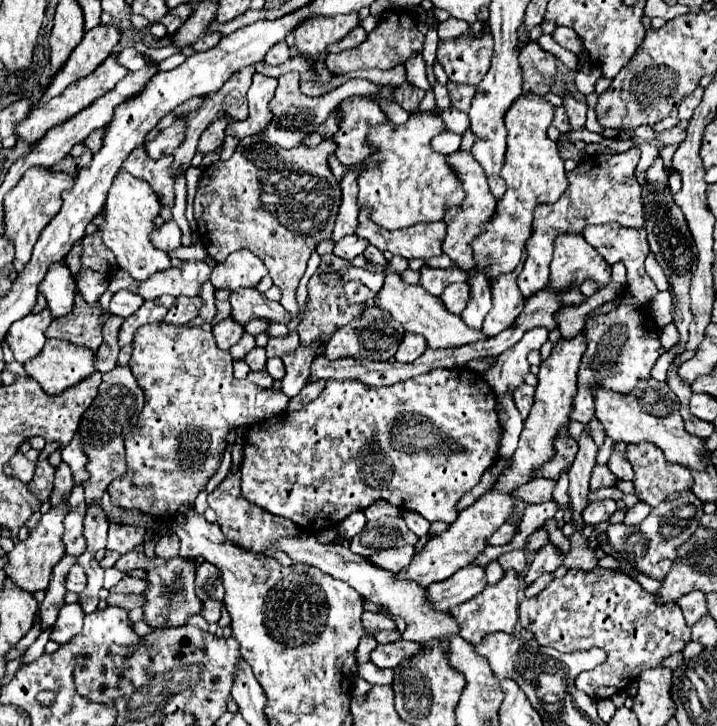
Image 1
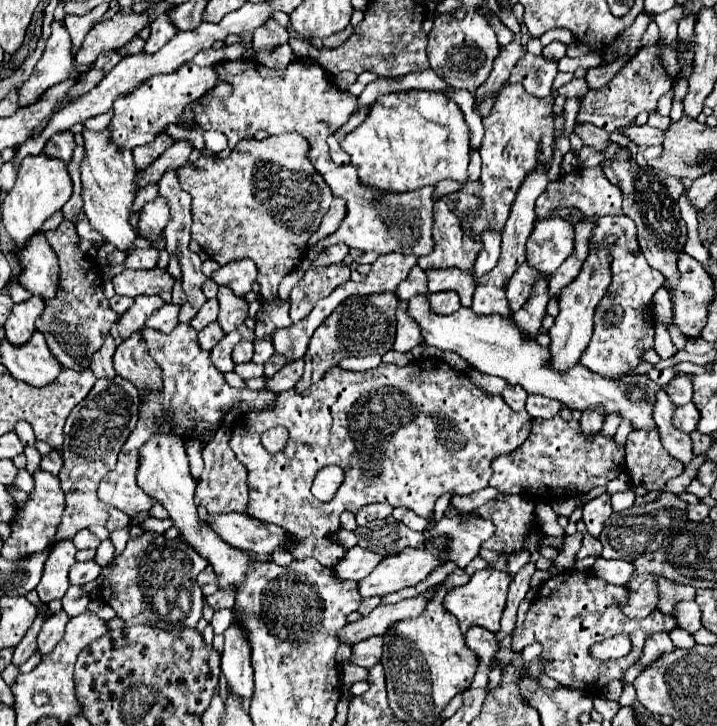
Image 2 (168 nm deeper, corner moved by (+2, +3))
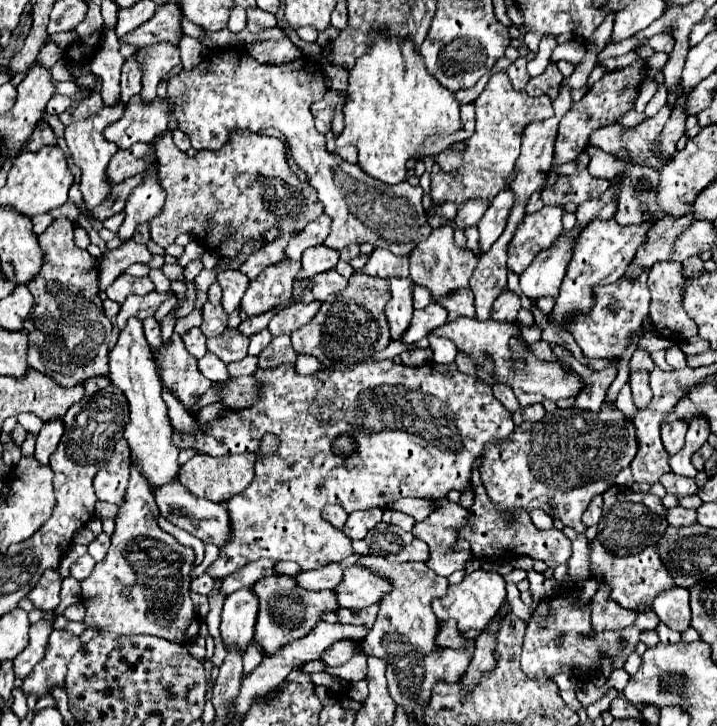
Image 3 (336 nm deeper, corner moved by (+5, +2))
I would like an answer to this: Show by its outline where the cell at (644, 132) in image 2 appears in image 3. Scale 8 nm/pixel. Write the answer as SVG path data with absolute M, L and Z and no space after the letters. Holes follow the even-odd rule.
M603 125L601 129L597 129L597 133L593 133L593 137L589 137L589 145L605 153L617 153L621 149L619 135L621 135L621 125Z

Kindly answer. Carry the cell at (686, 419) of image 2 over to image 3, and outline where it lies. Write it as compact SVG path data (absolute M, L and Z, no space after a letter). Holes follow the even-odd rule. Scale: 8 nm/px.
M673 421L673 423L663 423L661 425L661 441L667 453L675 455L683 447L683 439L687 433L687 423L685 421Z

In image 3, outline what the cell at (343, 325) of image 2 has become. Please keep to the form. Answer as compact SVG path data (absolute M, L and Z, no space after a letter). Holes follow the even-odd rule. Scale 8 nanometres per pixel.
M355 273L343 291L329 295L321 303L313 321L293 331L293 349L297 353L317 357L327 369L345 369L369 359L373 353L385 349L391 341L389 325L383 313L389 297L389 281L381 281L379 277L369 277L365 273Z

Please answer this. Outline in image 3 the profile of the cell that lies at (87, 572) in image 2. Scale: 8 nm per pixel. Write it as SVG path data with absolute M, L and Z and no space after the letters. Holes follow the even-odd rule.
M83 555L83 557L79 557L79 559L71 565L71 577L83 581L85 577L89 577L89 573L93 571L93 567L95 567L95 559L93 559L91 555Z

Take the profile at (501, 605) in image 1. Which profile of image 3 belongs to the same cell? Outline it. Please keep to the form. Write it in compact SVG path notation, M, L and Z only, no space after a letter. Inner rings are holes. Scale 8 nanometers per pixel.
M473 571L471 575L467 575L461 583L457 585L449 585L445 597L439 597L431 603L433 613L437 615L437 619L455 619L457 627L461 631L483 631L485 625L497 615L497 611L501 609L501 605L505 603L505 579L495 573L495 571Z

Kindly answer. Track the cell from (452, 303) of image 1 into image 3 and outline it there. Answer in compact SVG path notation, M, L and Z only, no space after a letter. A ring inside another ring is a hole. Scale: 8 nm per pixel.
M433 301L425 309L419 309L419 311L413 313L409 329L399 337L399 341L407 343L407 345L413 345L419 339L427 337L433 329L445 325L445 321L447 321L447 311L439 303Z

